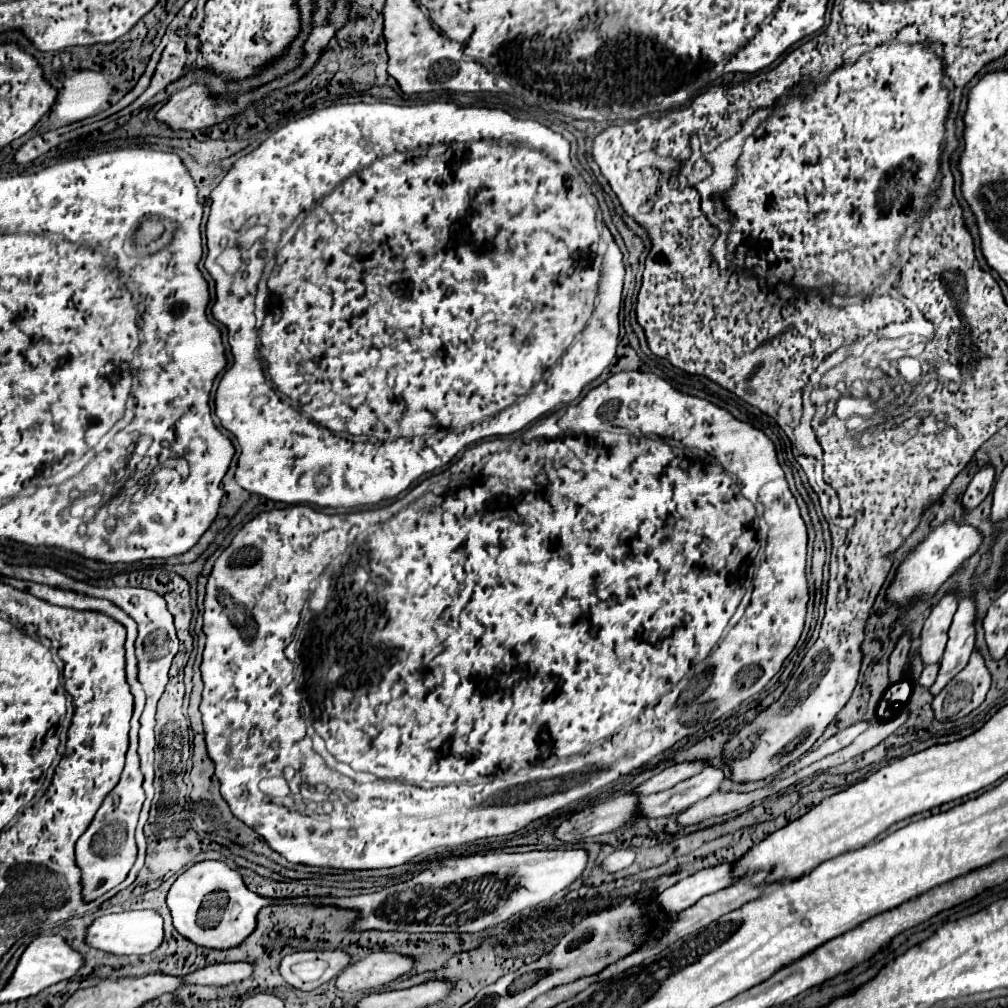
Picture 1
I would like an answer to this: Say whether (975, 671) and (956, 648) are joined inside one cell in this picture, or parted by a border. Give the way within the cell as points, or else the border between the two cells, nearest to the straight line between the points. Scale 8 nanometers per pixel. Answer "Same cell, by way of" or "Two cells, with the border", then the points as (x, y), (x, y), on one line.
Two cells, with the border (933, 697), (940, 694), (948, 685), (948, 682), (953, 680), (956, 674), (964, 670), (975, 649)

